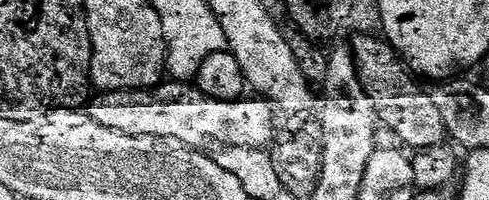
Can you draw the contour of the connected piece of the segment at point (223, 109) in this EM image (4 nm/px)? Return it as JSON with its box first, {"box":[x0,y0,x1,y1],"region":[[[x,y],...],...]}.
{"box":[88,81,276,149],"region":[[[166,81],[145,91],[95,94],[89,100],[88,114],[92,121],[96,121],[96,125],[104,125],[104,129],[116,129],[125,135],[159,135],[165,139],[179,139],[189,147],[199,149],[210,149],[213,143],[222,147],[266,149],[276,138],[276,111],[265,98],[252,98],[243,97],[235,99],[233,103],[225,103],[219,99],[209,99],[197,86],[182,81]]]}

